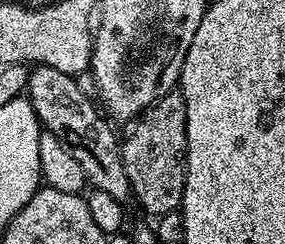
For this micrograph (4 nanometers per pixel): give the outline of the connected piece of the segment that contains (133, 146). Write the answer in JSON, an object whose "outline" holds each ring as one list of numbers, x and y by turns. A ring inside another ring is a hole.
{"outline":[[180,90,166,93,166,97,154,101,154,105,131,120,129,127,132,128,122,135,118,146,135,202,140,202,141,209,153,217,179,211,188,160,186,101]]}

